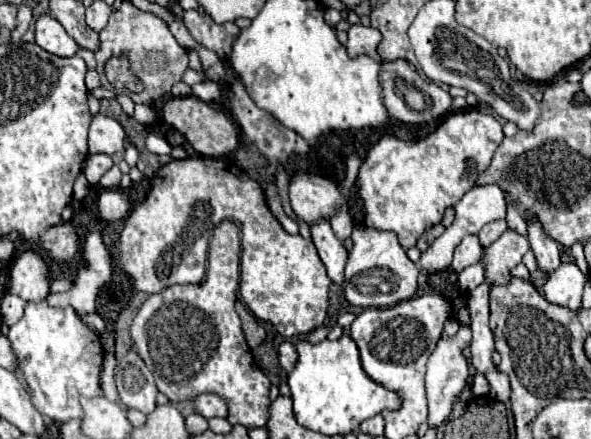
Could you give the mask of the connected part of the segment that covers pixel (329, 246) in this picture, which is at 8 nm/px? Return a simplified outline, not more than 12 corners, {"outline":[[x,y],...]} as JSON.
{"outline":[[329,222],[311,226],[311,238],[335,284],[343,284],[347,250]]}

